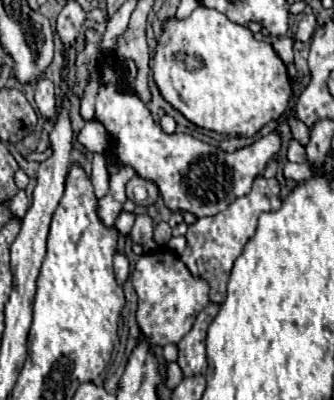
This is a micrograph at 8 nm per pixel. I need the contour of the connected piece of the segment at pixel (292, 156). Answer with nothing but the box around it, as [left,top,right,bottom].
[287,139,307,163]

